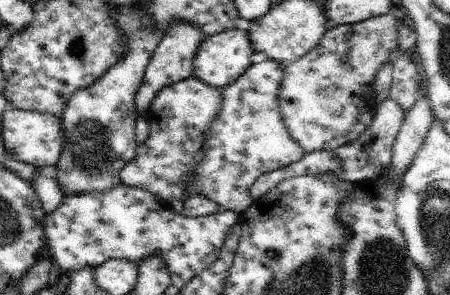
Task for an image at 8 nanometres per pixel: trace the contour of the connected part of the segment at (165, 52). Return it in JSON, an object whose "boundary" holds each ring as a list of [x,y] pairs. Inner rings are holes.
{"boundary":[[[178,21],[168,27],[163,39],[159,42],[149,60],[147,69],[138,94],[135,98],[136,108],[139,116],[145,117],[149,111],[149,106],[153,103],[153,98],[164,88],[171,84],[189,79],[192,76],[193,60],[198,52],[201,42],[207,38],[203,35],[200,27],[191,25],[186,21]]]}

